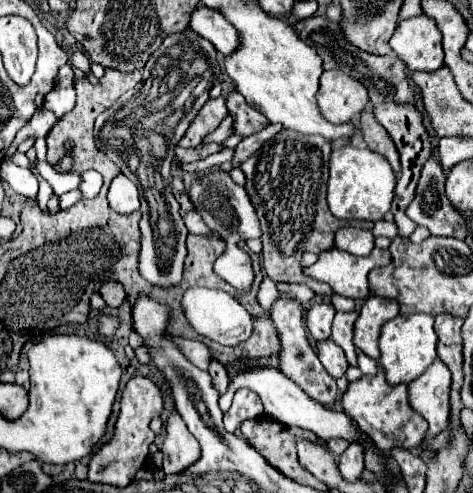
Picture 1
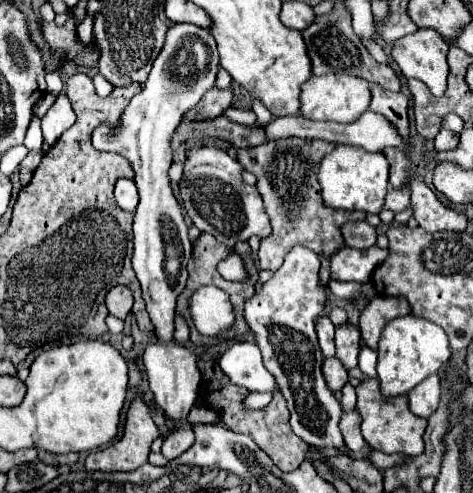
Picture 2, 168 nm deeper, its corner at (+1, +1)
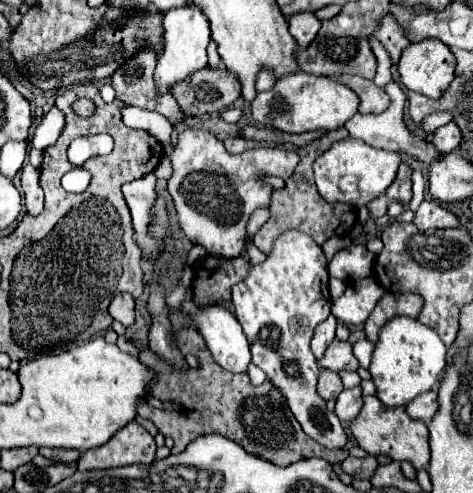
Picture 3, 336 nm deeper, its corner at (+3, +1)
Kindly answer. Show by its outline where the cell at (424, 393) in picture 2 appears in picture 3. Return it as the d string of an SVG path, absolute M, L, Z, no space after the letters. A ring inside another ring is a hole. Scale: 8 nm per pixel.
M431 389L431 391L425 391L423 395L417 395L407 407L405 411L413 417L413 419L419 419L423 423L427 423L435 411L439 409L439 403L437 403L437 393Z

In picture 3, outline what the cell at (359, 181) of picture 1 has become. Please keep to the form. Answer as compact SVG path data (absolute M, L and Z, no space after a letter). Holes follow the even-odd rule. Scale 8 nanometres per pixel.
M343 139L339 143L333 143L333 147L329 147L321 157L315 159L313 163L315 185L319 195L327 203L349 203L353 207L361 207L385 193L385 189L395 179L399 163L401 163L399 153L377 151L363 141Z

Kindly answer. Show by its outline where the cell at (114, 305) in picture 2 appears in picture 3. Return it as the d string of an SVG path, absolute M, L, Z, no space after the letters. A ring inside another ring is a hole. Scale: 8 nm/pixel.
M117 293L109 305L109 313L115 321L129 327L135 321L135 301L129 293Z

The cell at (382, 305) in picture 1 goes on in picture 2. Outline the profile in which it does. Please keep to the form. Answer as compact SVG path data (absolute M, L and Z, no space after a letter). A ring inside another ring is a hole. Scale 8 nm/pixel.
M381 295L373 297L371 303L365 307L365 311L361 313L361 321L359 321L361 337L367 343L367 347L377 349L379 335L385 323L409 313L411 313L411 307L405 297L381 297Z

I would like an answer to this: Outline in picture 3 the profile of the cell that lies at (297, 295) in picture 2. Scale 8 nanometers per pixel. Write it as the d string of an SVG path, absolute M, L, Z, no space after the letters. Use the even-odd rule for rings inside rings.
M285 231L267 259L251 267L249 277L233 287L233 307L251 343L253 363L267 373L269 381L287 399L301 429L327 449L343 449L347 433L337 415L327 409L327 401L317 393L321 369L311 351L313 329L331 313L331 301L325 295L327 281L327 261L321 247L301 231Z

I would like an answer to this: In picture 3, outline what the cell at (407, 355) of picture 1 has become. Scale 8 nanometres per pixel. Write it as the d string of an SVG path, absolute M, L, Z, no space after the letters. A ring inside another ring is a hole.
M413 317L389 319L379 333L369 367L381 403L385 407L403 407L419 393L433 389L445 369L445 353L447 347L429 325Z

